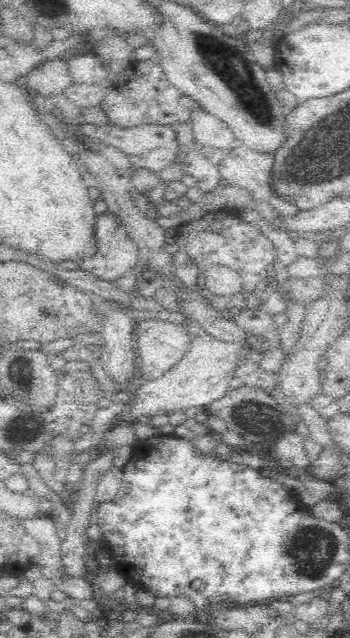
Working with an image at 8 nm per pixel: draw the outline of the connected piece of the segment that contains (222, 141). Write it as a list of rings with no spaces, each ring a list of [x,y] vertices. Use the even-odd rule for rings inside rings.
[[[192,108],[188,114],[188,128],[193,134],[196,142],[204,146],[216,146],[216,148],[226,148],[232,142],[232,132],[226,128],[226,124],[216,118],[213,114],[200,108]]]

